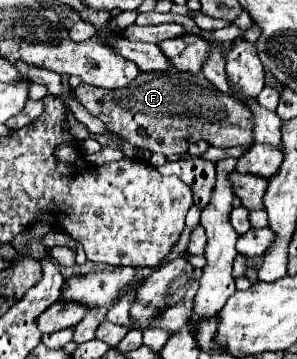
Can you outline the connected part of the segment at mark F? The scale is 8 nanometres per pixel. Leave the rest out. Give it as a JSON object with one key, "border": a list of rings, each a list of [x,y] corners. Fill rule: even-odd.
{"border":[[[175,69],[139,73],[129,87],[117,91],[81,83],[75,89],[75,97],[91,115],[99,117],[111,133],[165,157],[183,155],[187,145],[199,139],[215,147],[249,147],[253,143],[251,109],[217,91],[201,73],[179,73]]]}

